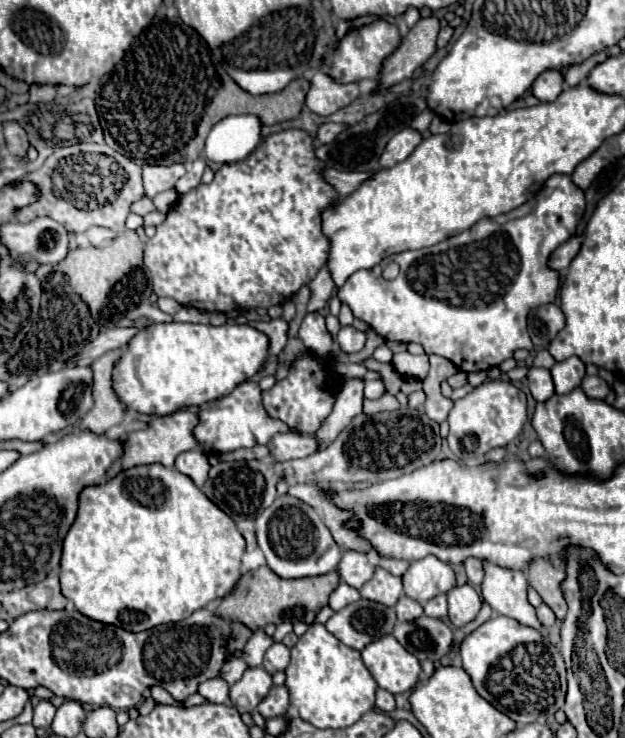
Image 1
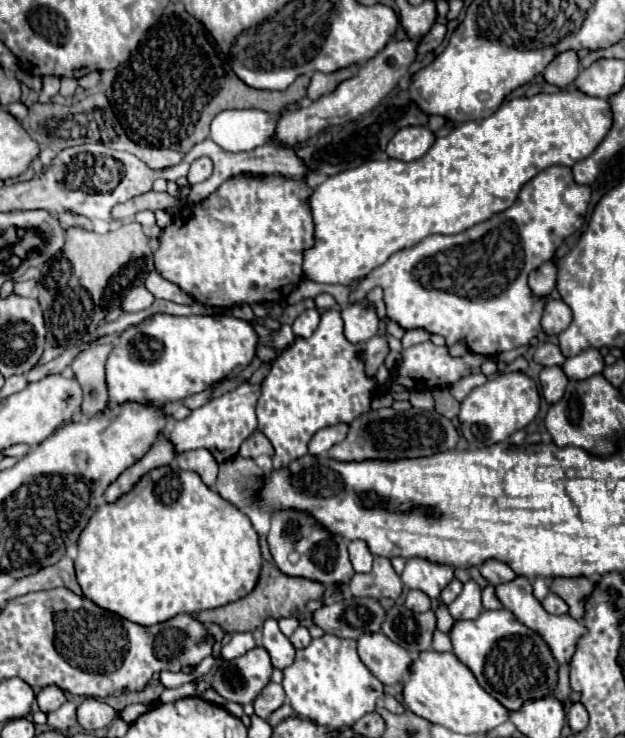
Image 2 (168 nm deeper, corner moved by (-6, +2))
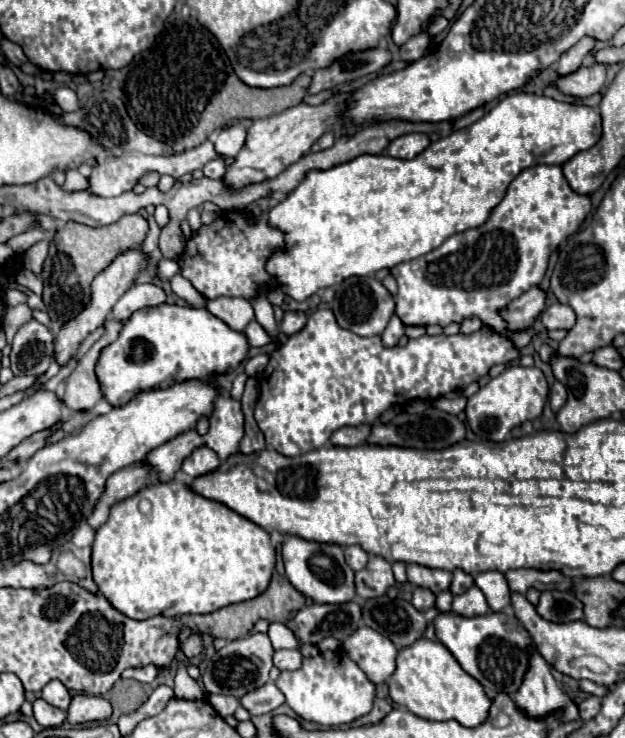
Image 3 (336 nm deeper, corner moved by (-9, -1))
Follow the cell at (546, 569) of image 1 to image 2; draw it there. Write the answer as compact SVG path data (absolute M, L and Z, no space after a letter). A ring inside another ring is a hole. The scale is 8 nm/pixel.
M585 576L577 578L553 578L549 584L549 590L555 592L567 606L569 606L569 616L575 620L583 618L583 602L585 596L593 590L593 582Z

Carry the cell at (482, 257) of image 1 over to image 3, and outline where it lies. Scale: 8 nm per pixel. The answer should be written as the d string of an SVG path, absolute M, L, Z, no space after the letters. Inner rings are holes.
M560 165L524 169L508 185L506 195L484 225L456 233L430 253L392 267L392 275L398 281L396 315L400 315L404 325L442 327L476 315L484 325L508 335L518 349L526 347L532 339L532 329L508 331L498 311L542 281L550 253L582 225L588 211L590 197L576 195L568 187Z

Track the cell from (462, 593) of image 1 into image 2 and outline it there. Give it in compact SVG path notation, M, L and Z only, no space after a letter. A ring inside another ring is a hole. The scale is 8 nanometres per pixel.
M475 580L465 582L463 592L447 608L449 608L449 614L455 620L475 620L483 612L483 608L481 608L481 588L477 586L477 582Z

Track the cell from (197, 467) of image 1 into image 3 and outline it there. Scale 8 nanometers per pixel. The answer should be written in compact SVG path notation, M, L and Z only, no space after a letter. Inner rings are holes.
M198 447L194 449L182 463L182 471L188 473L190 477L198 477L198 475L204 475L208 471L214 471L218 467L220 459L218 455L210 449L210 447Z

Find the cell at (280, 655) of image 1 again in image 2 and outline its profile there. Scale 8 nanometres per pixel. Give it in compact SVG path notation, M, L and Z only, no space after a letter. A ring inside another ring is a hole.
M269 618L261 626L261 646L269 652L271 664L279 670L285 670L295 660L293 644L289 642L289 638L285 638L281 634L281 630L277 626L277 620L273 620L273 618Z

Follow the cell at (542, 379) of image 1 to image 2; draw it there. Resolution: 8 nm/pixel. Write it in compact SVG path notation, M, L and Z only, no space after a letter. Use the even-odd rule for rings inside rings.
M561 366L543 368L541 374L539 374L539 384L541 384L543 398L549 404L555 404L563 398L563 392L565 392L565 386L567 386L567 376L561 370Z

